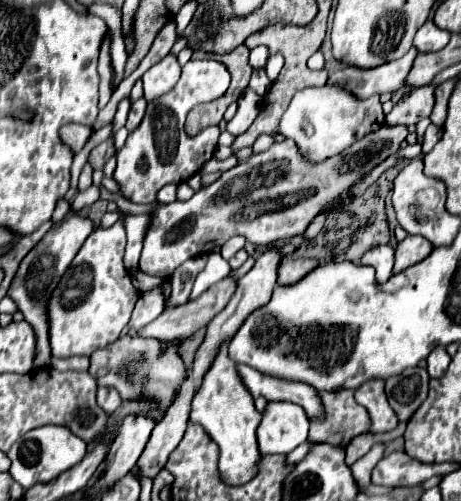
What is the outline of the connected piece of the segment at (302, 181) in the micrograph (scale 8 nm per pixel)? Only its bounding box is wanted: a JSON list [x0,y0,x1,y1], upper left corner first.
[139,127,407,279]

